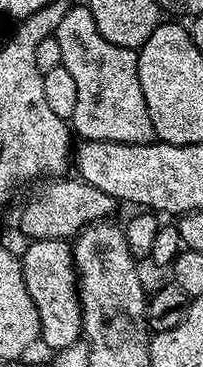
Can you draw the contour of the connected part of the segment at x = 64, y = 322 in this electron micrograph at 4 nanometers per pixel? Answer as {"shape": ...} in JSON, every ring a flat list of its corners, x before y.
{"shape":[[65,239,30,240,20,254,27,292,39,311,40,344,58,351,82,340,81,298,77,295,77,269,73,266,73,246]]}

